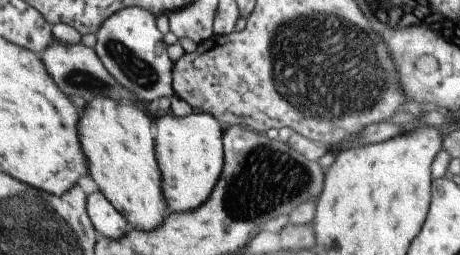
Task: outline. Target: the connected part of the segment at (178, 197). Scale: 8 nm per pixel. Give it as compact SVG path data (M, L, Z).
M192 113L186 117L167 114L158 119L158 163L161 165L162 181L164 182L164 193L166 203L173 212L184 213L194 211L202 207L213 196L218 181L222 179L222 171L226 167L226 151L224 129L217 117L209 113Z

